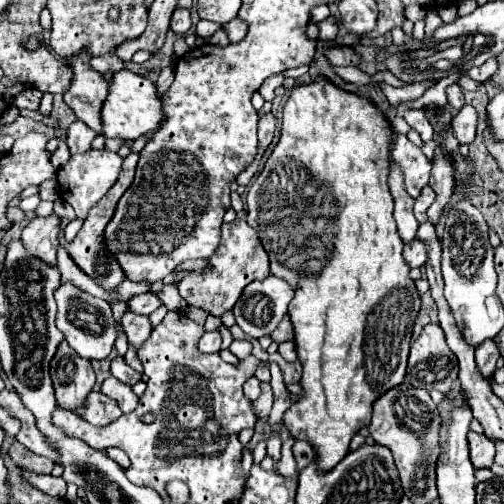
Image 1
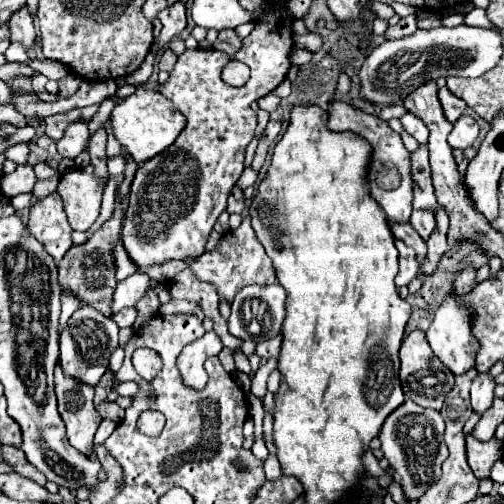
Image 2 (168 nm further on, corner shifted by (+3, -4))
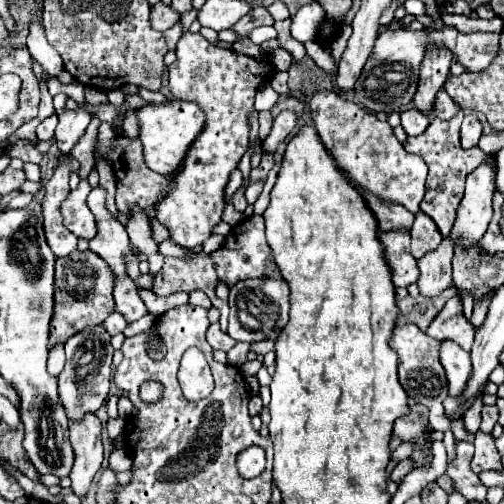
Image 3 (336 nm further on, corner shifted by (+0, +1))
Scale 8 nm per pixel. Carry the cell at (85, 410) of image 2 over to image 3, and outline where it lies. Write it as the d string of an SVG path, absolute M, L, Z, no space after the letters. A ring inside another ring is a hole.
M86 415L78 423L70 423L70 445L74 449L74 467L70 471L72 491L84 497L90 491L92 479L102 467L100 421L96 415Z

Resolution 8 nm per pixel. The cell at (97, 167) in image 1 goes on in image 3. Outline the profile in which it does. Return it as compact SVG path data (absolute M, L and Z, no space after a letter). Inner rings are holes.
M80 181L78 189L70 191L70 195L62 201L62 219L64 219L64 227L68 231L72 231L78 239L92 239L96 235L96 223L94 223L94 215L86 205L86 197L90 193L90 185L88 181Z

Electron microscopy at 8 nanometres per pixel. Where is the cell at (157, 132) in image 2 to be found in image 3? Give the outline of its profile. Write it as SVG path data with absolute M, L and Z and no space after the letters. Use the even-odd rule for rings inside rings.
M172 101L168 105L146 105L140 111L140 141L144 145L146 165L160 175L176 175L182 167L182 159L190 149L190 143L198 137L198 131L204 127L206 115L196 103L190 101Z

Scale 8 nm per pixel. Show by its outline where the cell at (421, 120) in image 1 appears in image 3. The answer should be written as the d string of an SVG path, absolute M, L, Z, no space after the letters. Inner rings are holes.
M408 109L400 113L402 117L402 127L408 135L420 135L422 131L426 131L426 127L430 125L430 117L426 117L422 111L418 109Z

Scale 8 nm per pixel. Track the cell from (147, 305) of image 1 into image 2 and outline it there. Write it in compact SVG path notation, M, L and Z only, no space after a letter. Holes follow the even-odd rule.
M123 308L121 312L117 312L117 314L113 316L113 320L117 322L117 326L119 326L119 328L133 326L135 318L137 318L137 310L135 310L135 308Z

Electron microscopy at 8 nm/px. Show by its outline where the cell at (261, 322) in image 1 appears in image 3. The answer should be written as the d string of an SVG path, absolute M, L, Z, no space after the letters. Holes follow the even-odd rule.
M246 279L242 283L236 283L230 289L230 323L228 323L228 335L236 341L246 341L246 343L256 343L256 341L276 341L278 333L284 329L288 323L288 313L290 313L290 301L288 301L290 289L284 283L284 279Z

